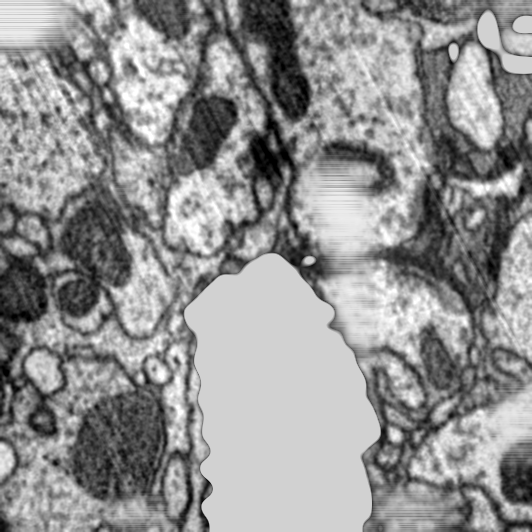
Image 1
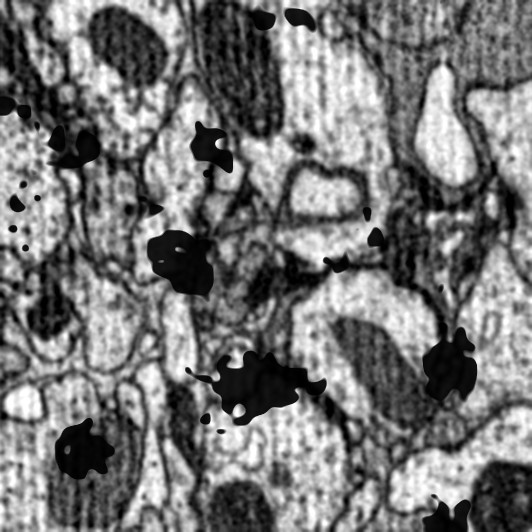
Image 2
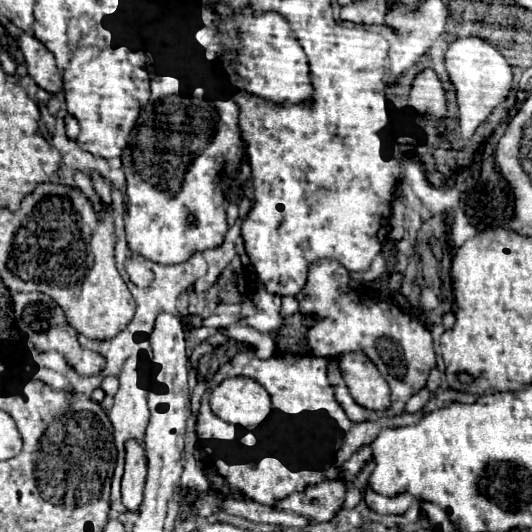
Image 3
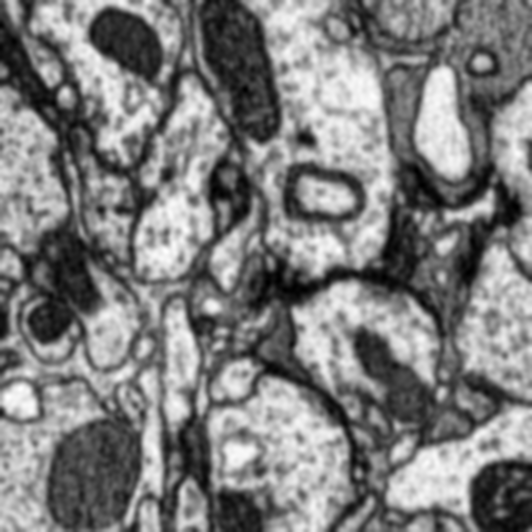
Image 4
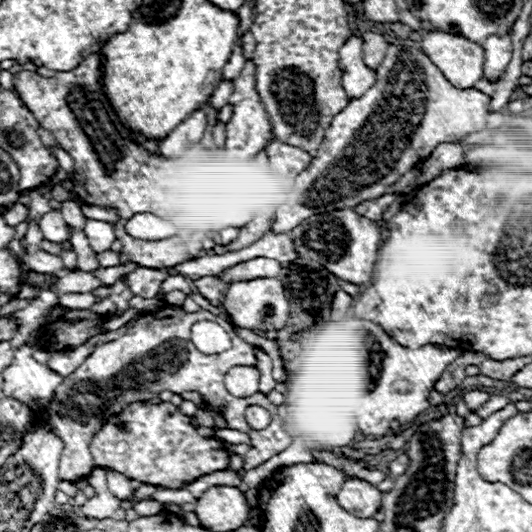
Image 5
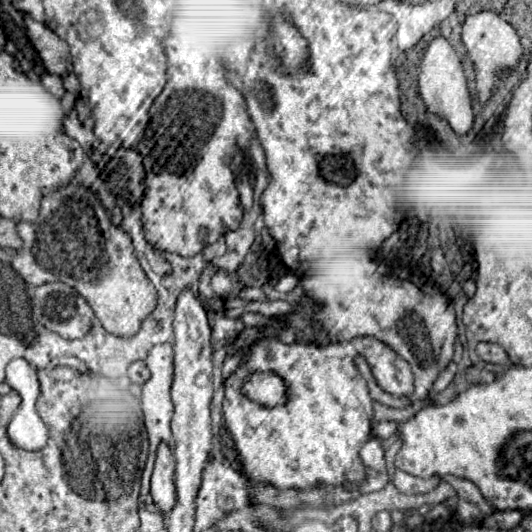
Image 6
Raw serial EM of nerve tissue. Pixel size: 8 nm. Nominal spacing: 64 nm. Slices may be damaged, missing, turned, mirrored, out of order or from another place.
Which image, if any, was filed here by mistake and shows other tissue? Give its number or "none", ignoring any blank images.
5

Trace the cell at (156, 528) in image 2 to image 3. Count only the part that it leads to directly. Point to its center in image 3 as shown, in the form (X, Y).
(134, 479)

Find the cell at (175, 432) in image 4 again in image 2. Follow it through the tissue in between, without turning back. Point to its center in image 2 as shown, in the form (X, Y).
(181, 360)

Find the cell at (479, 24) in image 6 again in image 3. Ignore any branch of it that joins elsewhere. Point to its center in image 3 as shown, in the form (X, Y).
(481, 74)

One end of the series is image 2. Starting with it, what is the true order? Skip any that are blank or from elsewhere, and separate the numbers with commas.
2, 4, 1, 6, 3

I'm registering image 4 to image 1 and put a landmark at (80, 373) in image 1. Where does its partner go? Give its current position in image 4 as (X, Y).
(51, 403)

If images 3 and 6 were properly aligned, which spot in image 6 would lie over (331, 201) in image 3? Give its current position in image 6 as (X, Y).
(348, 183)

